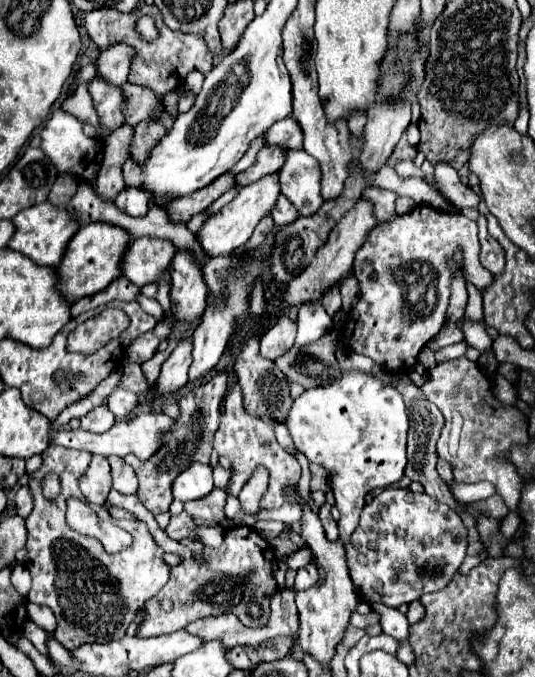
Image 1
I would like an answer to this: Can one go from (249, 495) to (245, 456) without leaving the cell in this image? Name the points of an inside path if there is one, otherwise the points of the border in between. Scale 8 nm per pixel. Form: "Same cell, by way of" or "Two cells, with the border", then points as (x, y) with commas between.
Two cells, with the border (237, 497), (245, 482), (251, 477), (254, 469), (257, 469), (260, 465), (266, 466), (269, 471), (270, 484), (267, 493), (260, 501), (261, 509)

